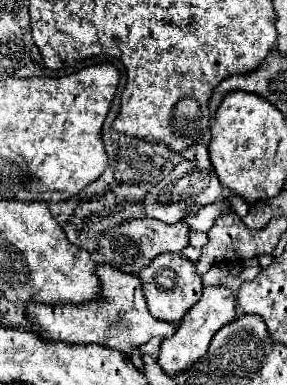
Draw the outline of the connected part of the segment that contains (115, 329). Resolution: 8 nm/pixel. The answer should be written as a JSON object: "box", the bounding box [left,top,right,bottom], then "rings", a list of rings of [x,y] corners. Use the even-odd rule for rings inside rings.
{"box":[26,263,176,353],"rings":[[[108,263],[96,267],[96,277],[100,281],[100,295],[96,301],[82,305],[42,305],[28,303],[26,317],[34,329],[52,341],[71,344],[99,344],[124,353],[130,347],[140,347],[152,337],[170,337],[176,331],[176,323],[162,323],[154,319],[146,307],[146,299],[140,287],[140,279],[134,273],[124,273]]]}

